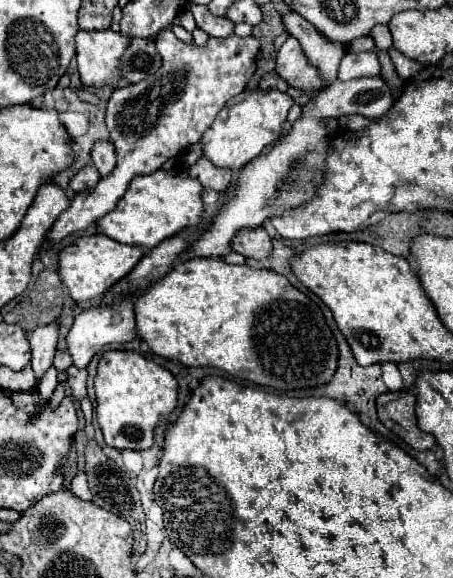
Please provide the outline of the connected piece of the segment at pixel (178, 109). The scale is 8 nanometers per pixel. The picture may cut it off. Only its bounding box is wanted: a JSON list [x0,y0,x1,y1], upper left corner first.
[47,29,261,245]

